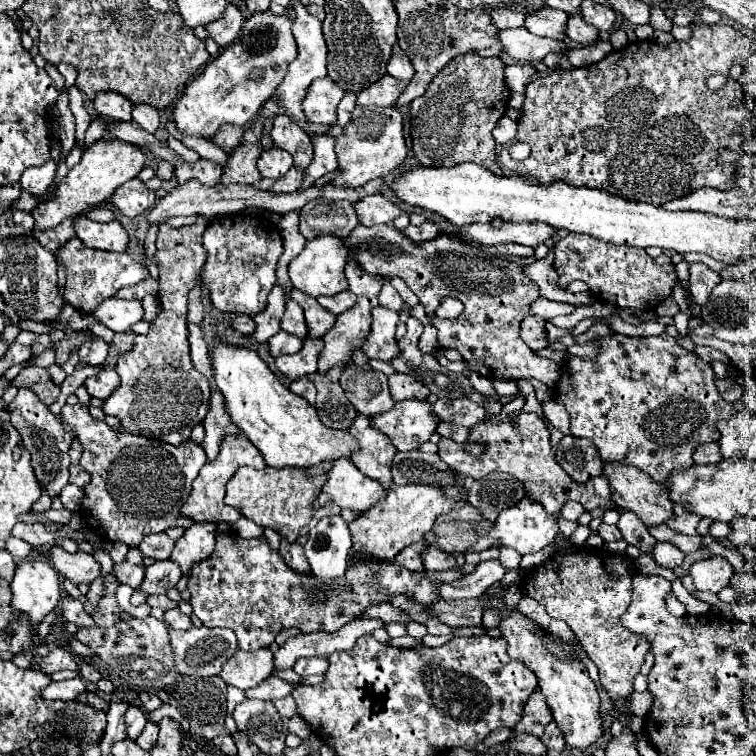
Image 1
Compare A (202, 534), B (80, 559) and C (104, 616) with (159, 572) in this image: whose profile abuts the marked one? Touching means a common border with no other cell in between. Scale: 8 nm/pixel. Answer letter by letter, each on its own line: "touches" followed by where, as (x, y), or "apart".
A: touches (177, 563)
B: apart
C: apart

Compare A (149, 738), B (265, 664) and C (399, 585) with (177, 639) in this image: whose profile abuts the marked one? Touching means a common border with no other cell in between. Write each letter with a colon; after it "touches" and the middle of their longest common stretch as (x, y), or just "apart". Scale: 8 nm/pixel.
A: apart
B: touches (228, 661)
C: touches (231, 629)

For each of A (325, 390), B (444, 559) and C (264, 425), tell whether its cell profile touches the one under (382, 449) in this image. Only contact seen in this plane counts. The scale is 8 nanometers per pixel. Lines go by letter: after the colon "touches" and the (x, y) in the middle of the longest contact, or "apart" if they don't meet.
A: touches (352, 421)
B: apart
C: touches (356, 440)

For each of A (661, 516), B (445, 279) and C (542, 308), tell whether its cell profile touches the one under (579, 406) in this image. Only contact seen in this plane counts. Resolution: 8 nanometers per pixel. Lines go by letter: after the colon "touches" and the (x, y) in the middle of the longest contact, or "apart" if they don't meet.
A: touches (639, 469)
B: touches (559, 377)
C: apart

